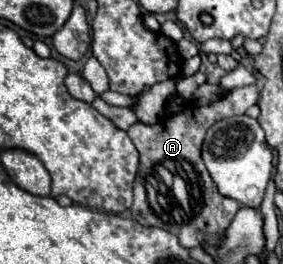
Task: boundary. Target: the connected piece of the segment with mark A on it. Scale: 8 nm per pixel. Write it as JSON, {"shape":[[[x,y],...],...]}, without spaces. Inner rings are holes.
{"shape":[[[256,86],[232,88],[218,102],[212,102],[208,106],[186,106],[186,110],[182,110],[182,112],[178,112],[174,116],[168,116],[164,122],[158,122],[154,126],[146,126],[146,124],[140,124],[140,122],[130,126],[128,136],[134,142],[136,150],[140,152],[140,168],[138,168],[138,176],[136,176],[136,182],[134,182],[134,202],[130,206],[132,218],[136,222],[140,222],[142,226],[158,226],[158,228],[178,236],[178,240],[186,248],[218,246],[226,238],[226,228],[234,220],[240,204],[234,202],[232,198],[222,198],[218,194],[218,190],[216,190],[216,186],[214,186],[202,158],[200,158],[200,148],[202,148],[202,142],[204,142],[206,130],[210,126],[214,126],[218,120],[244,114],[250,106],[256,104],[256,98],[258,98]],[[174,174],[178,174],[178,176],[182,176],[186,180],[186,188],[188,188],[188,208],[186,210],[182,208],[182,204],[172,194],[172,178],[174,178]]]}

